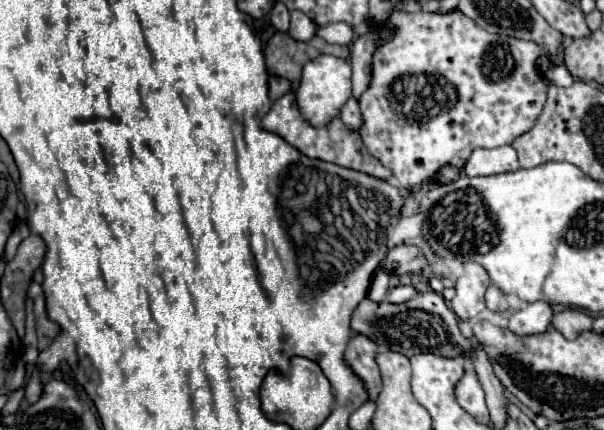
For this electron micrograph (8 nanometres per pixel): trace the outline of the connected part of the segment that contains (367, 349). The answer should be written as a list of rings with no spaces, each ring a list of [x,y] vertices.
[[[351,337],[343,361],[345,365],[363,381],[369,401],[375,401],[381,389],[381,377],[379,367],[375,365],[375,353],[377,345],[373,341],[367,341],[367,337]]]

